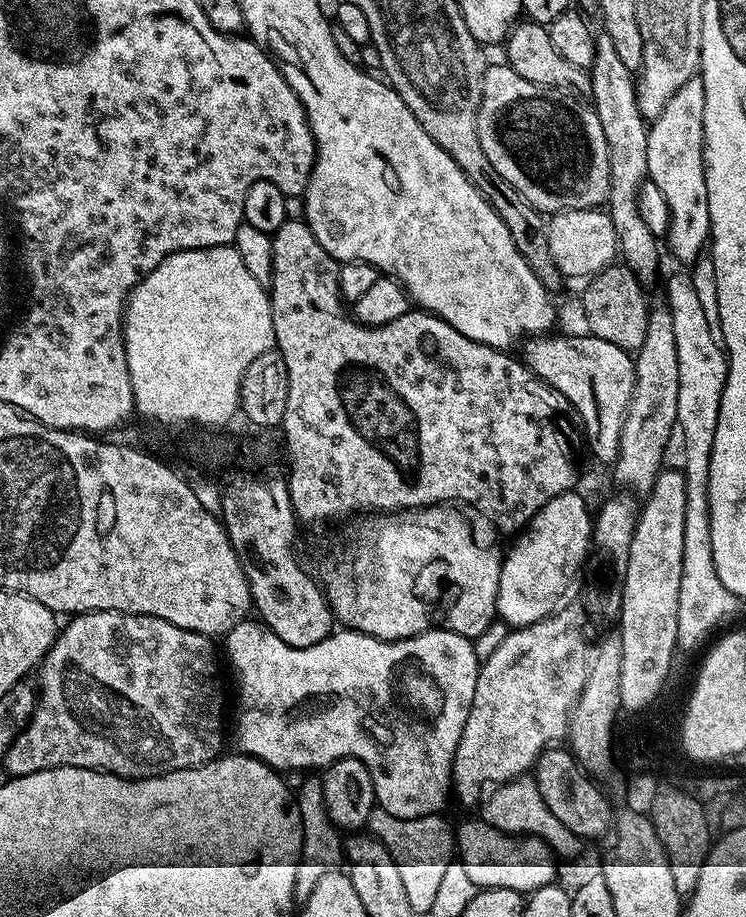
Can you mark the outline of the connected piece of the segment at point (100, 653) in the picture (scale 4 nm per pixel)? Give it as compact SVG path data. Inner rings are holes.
M82 612L71 617L68 625L52 644L52 649L44 655L39 665L38 703L32 719L20 733L8 757L2 761L8 767L7 775L25 776L41 772L47 768L94 768L102 772L113 772L115 776L143 778L160 776L164 772L177 772L183 768L196 768L221 755L224 744L224 692L220 689L220 668L216 665L216 648L211 639L197 632L182 630L162 618L135 616L129 612Z

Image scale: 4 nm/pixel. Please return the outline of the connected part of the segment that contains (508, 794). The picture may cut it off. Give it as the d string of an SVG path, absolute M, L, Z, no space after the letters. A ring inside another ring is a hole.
M531 775L518 776L514 780L507 780L505 784L493 787L483 797L478 811L481 812L479 815L484 823L501 834L507 834L507 832L531 834L543 840L552 849L553 857L561 861L574 859L582 847L582 841L574 834L574 830L566 830L566 826L562 826L562 822L558 822L558 818L550 814L550 809L546 806L546 802L542 802L542 794L538 794L538 786Z

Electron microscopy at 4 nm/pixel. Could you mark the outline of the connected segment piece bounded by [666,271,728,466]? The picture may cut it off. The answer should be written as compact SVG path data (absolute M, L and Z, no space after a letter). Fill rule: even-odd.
M687 271L676 272L668 280L666 303L674 318L674 343L678 349L678 414L676 428L684 439L682 464L707 464L714 442L714 426L718 426L718 410L722 390L728 377L728 357L718 342L713 341L702 311L701 300Z

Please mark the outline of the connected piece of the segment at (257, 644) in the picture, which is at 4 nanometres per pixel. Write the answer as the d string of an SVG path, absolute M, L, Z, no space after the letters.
M249 618L236 624L226 633L226 641L228 640L228 660L232 663L232 668L236 671L236 684L240 687L240 709L236 712L236 744L241 753L245 756L252 756L255 760L260 760L264 764L268 764L271 768L277 770L285 770L289 768L290 771L296 772L299 768L308 768L304 770L319 770L327 769L328 765L333 764L335 760L344 760L346 757L354 758L358 762L362 762L362 766L366 766L366 770L372 779L374 786L374 794L376 795L376 804L382 809L386 810L386 814L394 814L394 818L406 818L413 820L419 816L427 816L429 814L440 814L445 810L444 803L447 802L448 796L450 800L450 793L453 791L452 787L452 759L456 753L458 742L462 738L462 730L466 730L466 718L470 718L470 706L474 702L474 686L478 686L478 674L480 673L480 666L482 663L481 657L476 657L476 648L471 639L457 632L451 632L445 628L434 628L427 632L420 632L416 636L408 636L405 640L379 640L376 636L367 636L364 632L353 632L351 630L336 630L333 631L325 640L318 642L314 646L306 646L305 648L295 648L286 642L282 642L282 638L278 638L278 634L274 634L265 626L259 619Z

